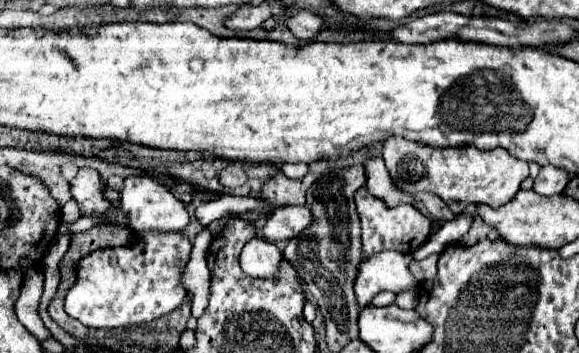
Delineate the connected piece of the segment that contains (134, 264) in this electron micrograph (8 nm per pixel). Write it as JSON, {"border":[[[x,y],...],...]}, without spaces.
{"border":[[[141,233],[137,247],[113,247],[113,249],[93,251],[91,255],[81,259],[81,265],[77,265],[77,281],[65,297],[65,311],[87,327],[107,327],[107,329],[159,319],[161,315],[177,309],[187,297],[187,291],[181,285],[181,273],[189,261],[191,247],[193,245],[185,237],[185,233],[181,235]]]}

